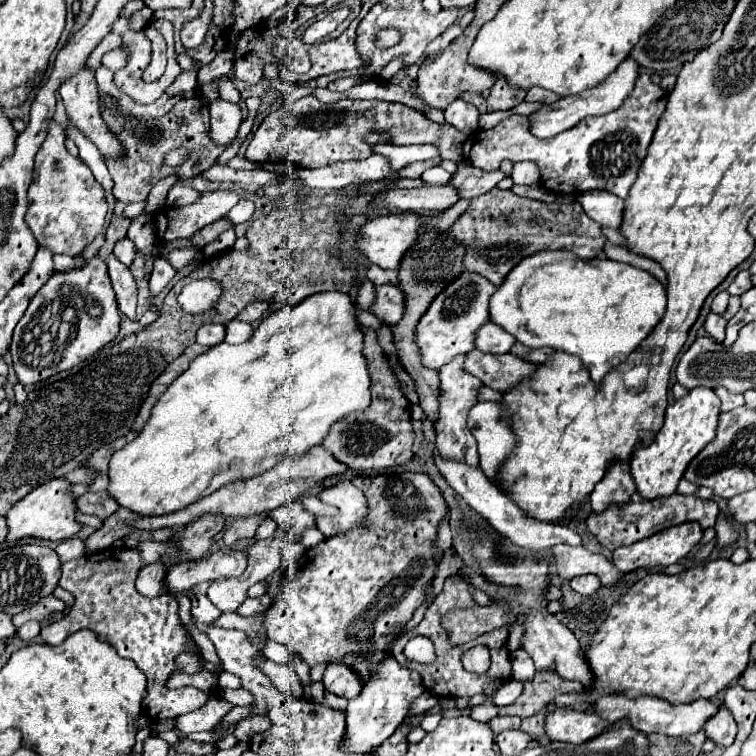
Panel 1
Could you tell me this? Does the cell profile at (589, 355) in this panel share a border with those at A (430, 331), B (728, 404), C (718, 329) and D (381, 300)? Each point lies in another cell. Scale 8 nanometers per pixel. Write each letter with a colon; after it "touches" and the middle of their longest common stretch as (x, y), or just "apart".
A: touches (489, 301)
B: apart
C: apart
D: apart

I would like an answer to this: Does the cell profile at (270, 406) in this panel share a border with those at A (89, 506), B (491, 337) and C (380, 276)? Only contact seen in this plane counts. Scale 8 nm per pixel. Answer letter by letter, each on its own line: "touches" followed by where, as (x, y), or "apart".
A: touches (112, 499)
B: apart
C: apart

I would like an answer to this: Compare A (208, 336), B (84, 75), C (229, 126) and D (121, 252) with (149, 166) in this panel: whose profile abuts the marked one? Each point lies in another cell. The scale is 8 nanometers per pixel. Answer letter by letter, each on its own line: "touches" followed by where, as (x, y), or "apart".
A: apart
B: touches (109, 130)
C: touches (208, 130)
D: apart

